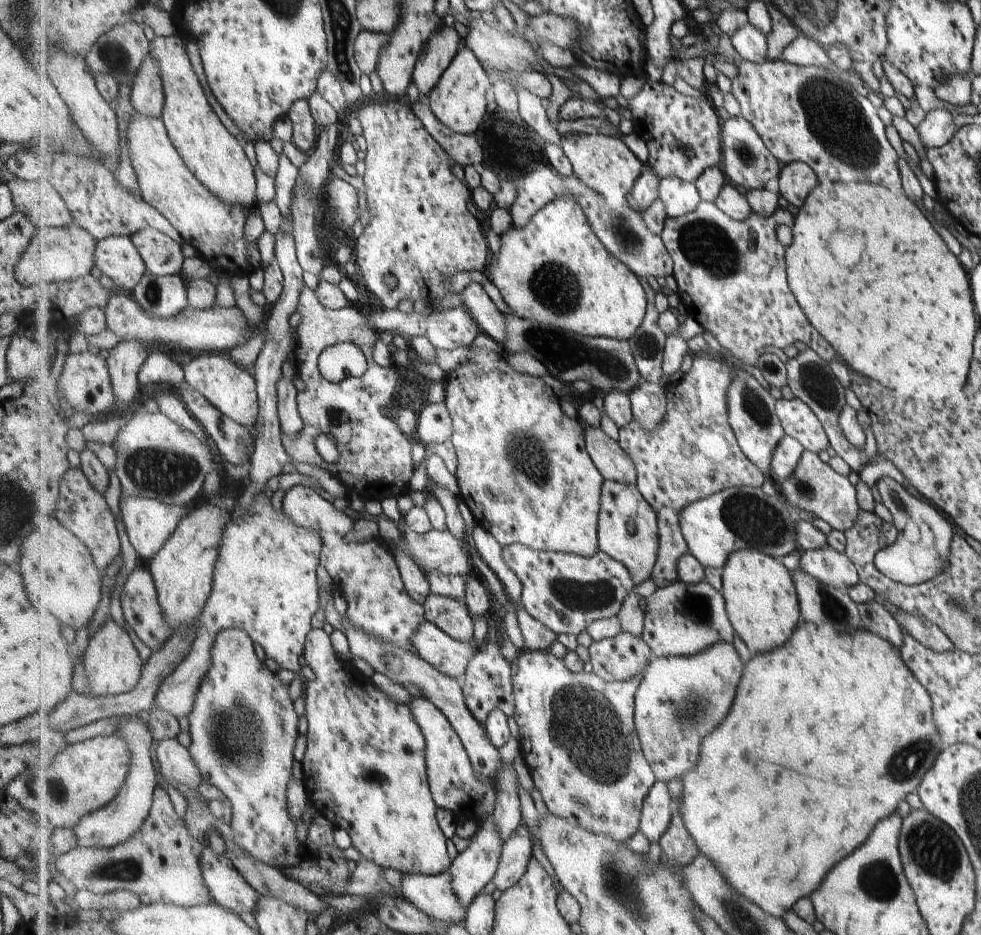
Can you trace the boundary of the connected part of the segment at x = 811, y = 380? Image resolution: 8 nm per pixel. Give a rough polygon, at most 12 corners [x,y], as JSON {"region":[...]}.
{"region":[[808,348],[786,365],[794,396],[824,424],[832,448],[860,473],[878,456],[871,426],[857,448],[840,414],[845,386]]}

